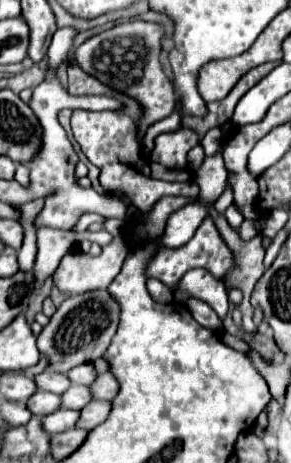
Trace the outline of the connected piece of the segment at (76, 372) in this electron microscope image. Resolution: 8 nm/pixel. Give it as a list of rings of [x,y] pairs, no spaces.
[[[81,364],[81,366],[73,368],[73,370],[69,370],[67,376],[69,376],[71,384],[85,384],[85,386],[89,386],[95,380],[95,370],[93,370],[91,364]]]

